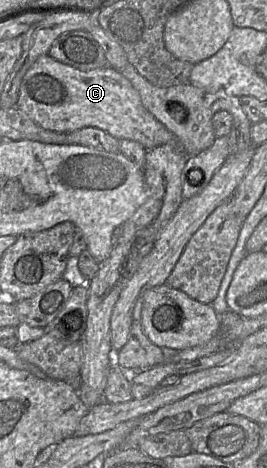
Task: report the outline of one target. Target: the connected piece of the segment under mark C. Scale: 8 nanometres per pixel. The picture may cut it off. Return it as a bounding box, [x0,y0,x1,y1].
[16,54,177,150]

